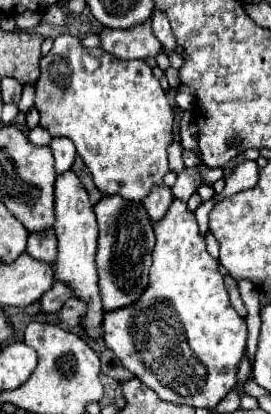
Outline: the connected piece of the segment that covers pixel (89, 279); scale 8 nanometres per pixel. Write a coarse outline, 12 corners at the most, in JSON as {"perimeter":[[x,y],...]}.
{"perimeter":[[73,170],[55,180],[55,276],[101,338],[97,222]]}

